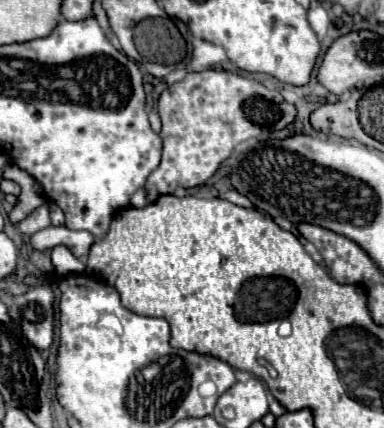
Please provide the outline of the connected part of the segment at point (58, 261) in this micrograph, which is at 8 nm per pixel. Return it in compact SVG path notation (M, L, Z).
M56 246L52 250L52 264L58 274L68 276L68 274L78 274L84 272L84 262L80 262L66 246Z

